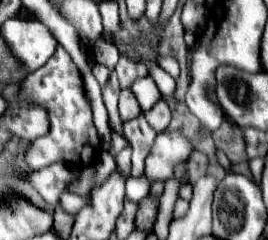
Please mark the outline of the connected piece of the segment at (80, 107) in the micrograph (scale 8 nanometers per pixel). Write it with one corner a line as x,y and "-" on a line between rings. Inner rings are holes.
58,45
54,57
50,57
44,67
36,69
32,75
28,75
22,81
22,95
28,97
30,101
44,105
44,109
50,115
50,133
36,139
24,157
26,165
32,171
38,171
56,161
68,161
70,165
76,165
76,167
78,167
78,159
80,159
80,165
94,163
100,151
100,137
92,121
92,109
84,97
82,75
74,67
68,51
62,45

